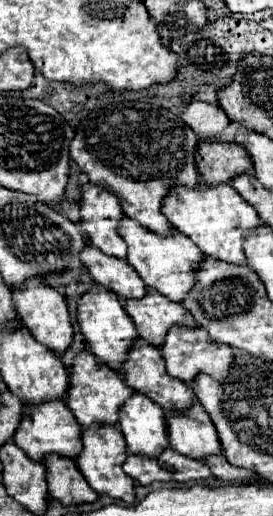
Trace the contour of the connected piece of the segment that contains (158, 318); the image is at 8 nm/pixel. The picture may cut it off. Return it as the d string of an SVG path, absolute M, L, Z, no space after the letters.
M148 292L146 300L128 300L124 306L138 328L138 336L158 348L172 326L194 328L196 324L182 304L174 304L158 292Z

